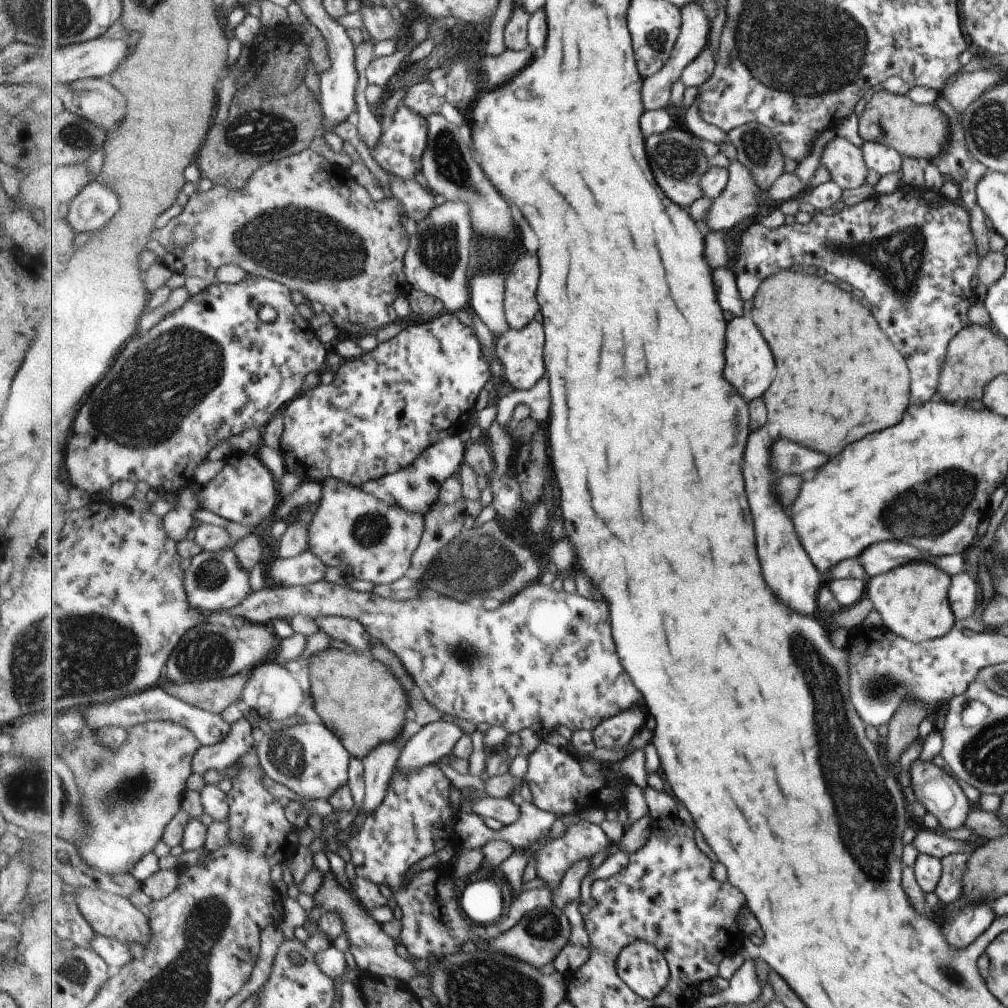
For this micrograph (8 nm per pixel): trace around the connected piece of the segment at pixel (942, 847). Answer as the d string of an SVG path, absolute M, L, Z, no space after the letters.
M920 826L911 844L919 854L928 854L941 860L944 856L953 853L963 854L968 858L977 848L985 846L987 839L973 834L965 840L948 839L939 830L930 830Z

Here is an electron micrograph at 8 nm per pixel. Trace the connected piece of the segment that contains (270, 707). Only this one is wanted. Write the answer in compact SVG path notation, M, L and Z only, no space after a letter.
M265 661L251 670L242 704L266 716L269 720L288 718L299 712L301 702L305 698L303 689L305 686L300 675L283 668L282 664Z

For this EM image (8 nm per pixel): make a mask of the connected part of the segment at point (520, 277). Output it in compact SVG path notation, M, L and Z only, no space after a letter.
M525 252L513 263L506 285L506 313L510 328L528 327L541 310L537 302L539 284L539 258L533 252Z

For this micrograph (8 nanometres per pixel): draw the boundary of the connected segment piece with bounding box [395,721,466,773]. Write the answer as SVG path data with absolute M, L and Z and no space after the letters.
M437 721L421 728L409 738L395 773L408 773L433 765L443 756L453 756L457 743L465 737L457 722Z

